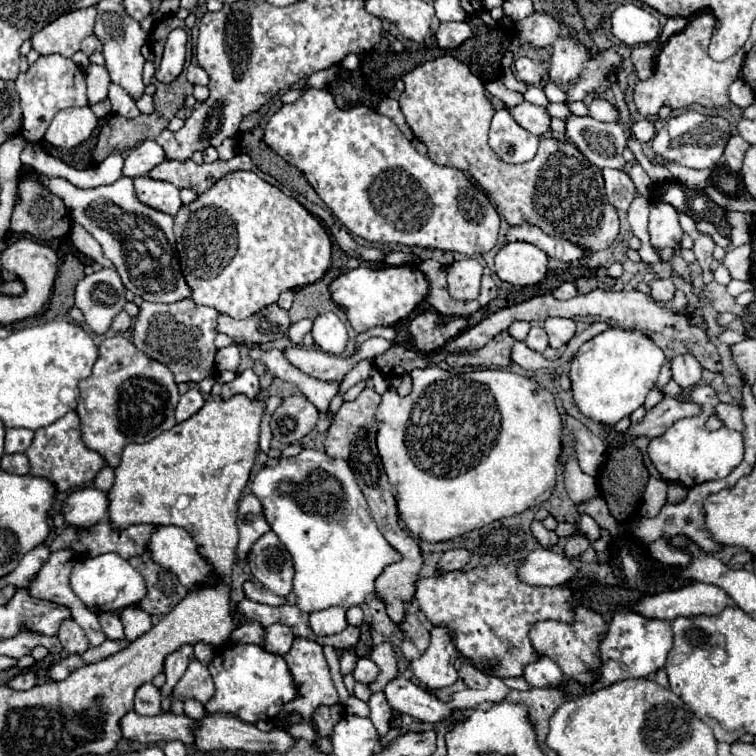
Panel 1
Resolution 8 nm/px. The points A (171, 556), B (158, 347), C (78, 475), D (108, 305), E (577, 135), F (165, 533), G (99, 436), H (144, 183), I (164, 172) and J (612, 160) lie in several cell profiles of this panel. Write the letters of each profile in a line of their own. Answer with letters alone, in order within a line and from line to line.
A F
B
C
D
E J
G
H
I

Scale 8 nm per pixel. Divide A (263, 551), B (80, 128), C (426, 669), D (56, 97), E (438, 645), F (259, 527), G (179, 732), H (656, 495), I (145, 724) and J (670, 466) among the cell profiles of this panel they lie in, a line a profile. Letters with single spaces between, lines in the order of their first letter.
A
B
C E
D
F
G I
H
J

